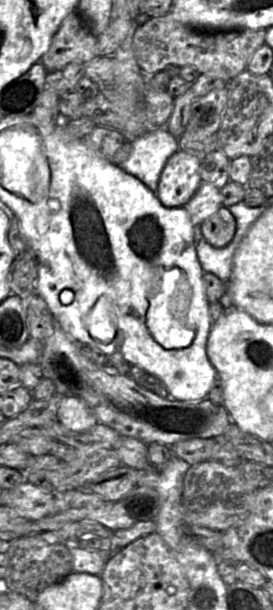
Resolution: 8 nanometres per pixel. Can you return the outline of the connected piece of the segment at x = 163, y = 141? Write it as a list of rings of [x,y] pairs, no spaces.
[[[166,128],[154,129],[132,142],[131,152],[120,168],[138,178],[158,196],[161,173],[167,161],[178,151],[178,138]]]

